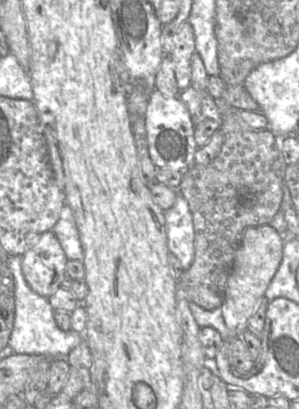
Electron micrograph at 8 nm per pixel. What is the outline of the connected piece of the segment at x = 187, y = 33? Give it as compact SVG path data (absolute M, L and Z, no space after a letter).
M187 20L175 35L174 49L170 53L180 90L191 86L191 59L195 52L194 31L192 25Z

